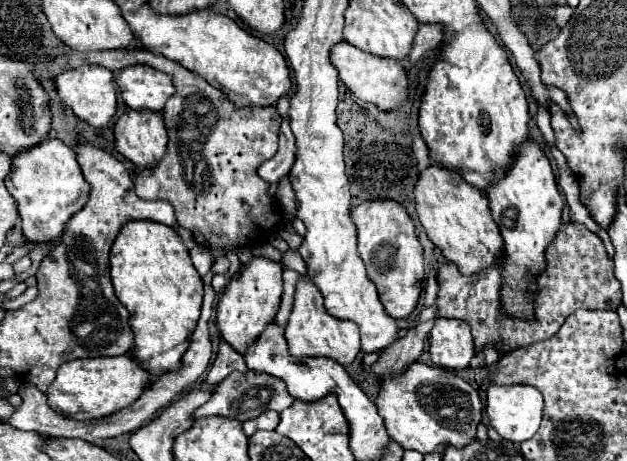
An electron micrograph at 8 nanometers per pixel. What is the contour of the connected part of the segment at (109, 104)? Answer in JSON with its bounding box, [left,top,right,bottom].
[57,65,117,127]

